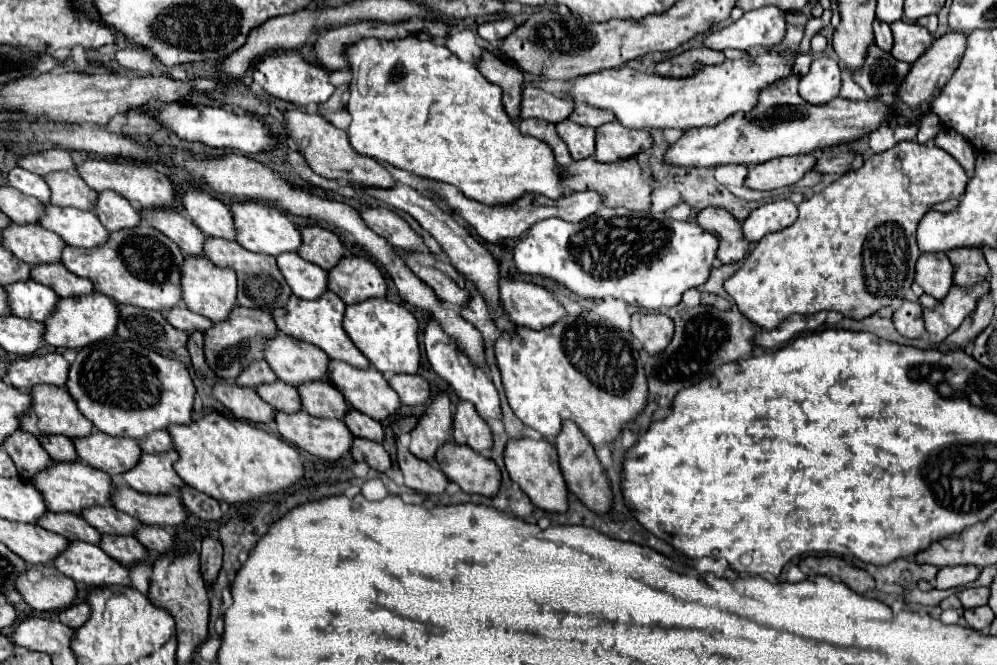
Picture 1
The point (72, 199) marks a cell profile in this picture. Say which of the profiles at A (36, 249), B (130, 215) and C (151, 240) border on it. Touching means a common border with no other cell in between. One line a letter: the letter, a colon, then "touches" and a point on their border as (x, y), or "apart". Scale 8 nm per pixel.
A: apart
B: touches (95, 201)
C: apart

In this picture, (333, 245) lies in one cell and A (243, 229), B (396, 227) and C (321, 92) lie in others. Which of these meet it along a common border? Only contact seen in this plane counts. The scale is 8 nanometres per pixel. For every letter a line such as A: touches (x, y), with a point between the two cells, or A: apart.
A: touches (300, 239)
B: apart
C: apart

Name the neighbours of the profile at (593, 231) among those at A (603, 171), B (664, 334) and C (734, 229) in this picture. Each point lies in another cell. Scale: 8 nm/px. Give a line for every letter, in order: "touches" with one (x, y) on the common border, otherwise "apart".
A: touches (626, 208)
B: touches (649, 311)
C: touches (710, 233)

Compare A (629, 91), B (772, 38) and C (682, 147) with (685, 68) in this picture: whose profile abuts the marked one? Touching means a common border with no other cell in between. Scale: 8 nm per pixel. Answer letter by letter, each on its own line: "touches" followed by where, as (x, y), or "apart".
A: touches (689, 75)
B: touches (710, 48)
C: apart

